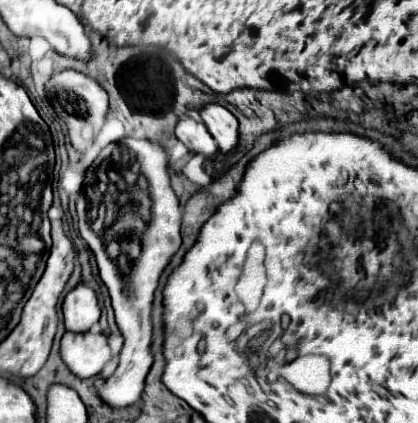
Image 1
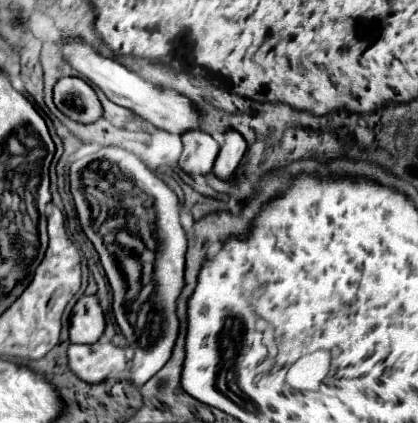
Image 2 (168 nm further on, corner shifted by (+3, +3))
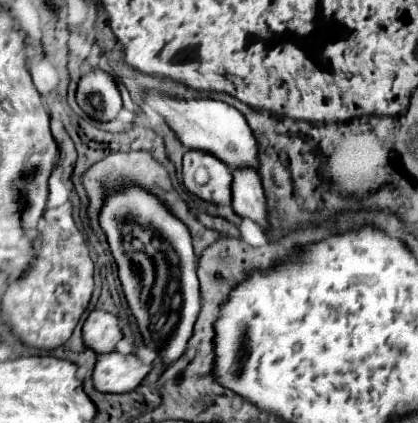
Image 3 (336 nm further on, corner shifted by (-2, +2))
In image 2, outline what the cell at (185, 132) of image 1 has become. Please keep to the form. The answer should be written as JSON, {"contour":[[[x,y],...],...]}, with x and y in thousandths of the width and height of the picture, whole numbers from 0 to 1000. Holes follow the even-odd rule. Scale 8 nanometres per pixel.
{"contour":[[[455,307],[435,317],[435,340],[440,340],[440,355],[426,392],[450,411],[478,411],[478,416],[498,411],[526,355],[522,336],[498,312]]]}

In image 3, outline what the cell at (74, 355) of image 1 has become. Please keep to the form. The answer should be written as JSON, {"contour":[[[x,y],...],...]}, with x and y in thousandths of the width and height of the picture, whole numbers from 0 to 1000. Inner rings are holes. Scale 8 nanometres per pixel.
{"contour":[[[232,839],[222,905],[246,929],[309,929],[342,905],[361,872],[366,863],[342,863],[323,839]]]}

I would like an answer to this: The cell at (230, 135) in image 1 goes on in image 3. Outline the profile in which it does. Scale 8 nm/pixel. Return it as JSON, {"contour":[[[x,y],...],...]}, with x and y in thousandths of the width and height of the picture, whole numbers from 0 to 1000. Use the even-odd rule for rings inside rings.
{"contour":[[[610,400],[557,404],[557,499],[572,513],[610,522],[629,546],[644,541],[639,470],[629,461],[624,418]]]}

